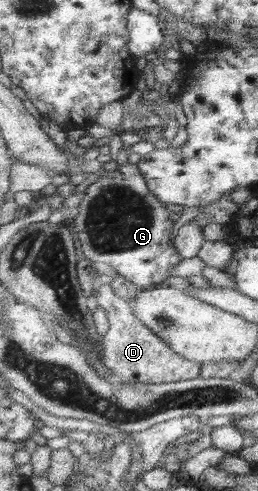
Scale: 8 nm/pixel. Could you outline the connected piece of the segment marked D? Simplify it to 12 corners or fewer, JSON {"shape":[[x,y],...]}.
{"shape":[[111,284],[98,306],[111,325],[99,346],[120,381],[163,384],[200,376],[134,314]]}

